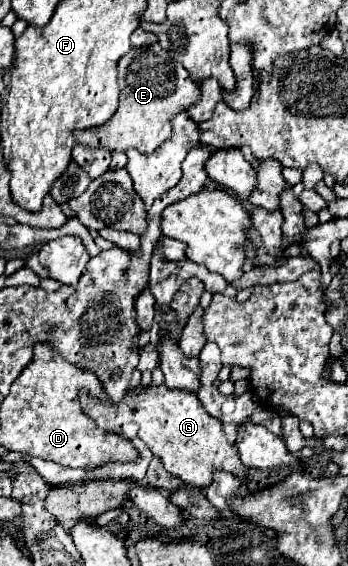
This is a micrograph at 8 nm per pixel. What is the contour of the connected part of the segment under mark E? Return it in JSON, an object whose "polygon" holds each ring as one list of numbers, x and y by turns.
{"polygon":[[151,43,145,47,131,47,127,51,127,55,121,57,121,61,119,61,119,87,121,87,119,109,115,111,111,121,107,121,107,125,101,125,99,129,79,131,77,143,87,145,87,147,105,147,109,151,127,151,129,147,135,147,141,153,153,153,171,135,171,119,179,111,185,111,189,105,197,103,201,99,199,85,193,83,193,79,183,69,183,65,173,61,173,57,159,43]]}

